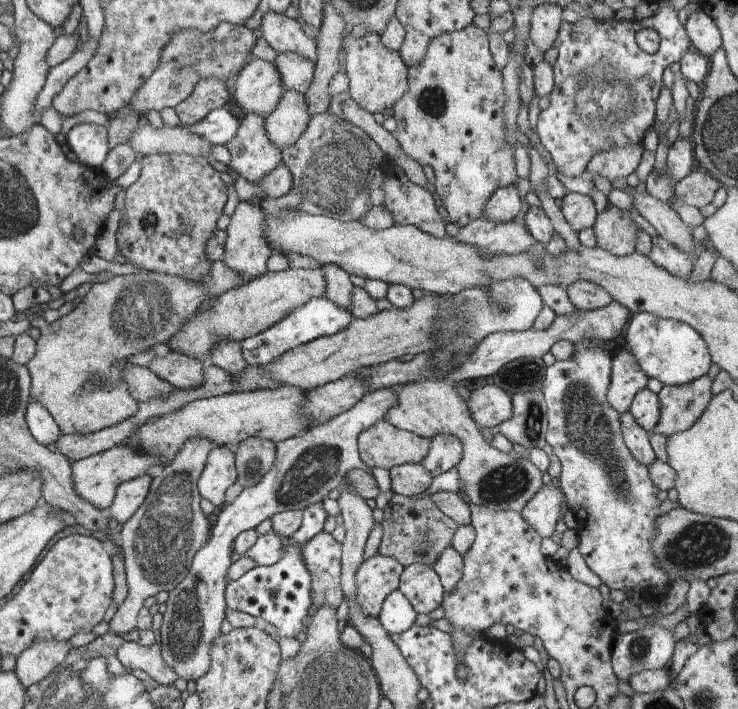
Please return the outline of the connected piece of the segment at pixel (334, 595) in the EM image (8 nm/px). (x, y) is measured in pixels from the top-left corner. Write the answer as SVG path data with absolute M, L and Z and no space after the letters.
M320 531L308 544L304 544L302 558L313 575L314 608L310 614L316 614L316 610L326 604L337 609L342 602L340 544L337 538Z

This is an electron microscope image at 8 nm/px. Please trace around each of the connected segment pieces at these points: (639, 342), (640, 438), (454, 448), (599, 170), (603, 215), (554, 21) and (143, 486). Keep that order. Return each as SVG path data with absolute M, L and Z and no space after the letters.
M648 313L635 314L626 328L626 349L634 354L648 378L660 380L663 386L684 386L708 374L711 356L702 335L685 322L656 318Z
M629 410L621 414L622 438L632 456L647 467L657 458L649 441L649 433L636 422Z
M438 434L431 439L430 450L421 463L432 476L440 476L457 466L463 454L464 445L458 437Z
M641 143L632 144L628 148L614 148L610 152L597 153L586 165L592 176L606 178L611 183L618 178L626 179L642 162L645 149Z
M612 206L597 213L593 230L598 247L616 256L626 256L635 251L642 228L631 219L630 211Z
M544 3L534 8L529 38L540 50L546 51L554 44L558 36L558 26L563 22L563 10L561 5L554 3Z
M144 474L122 482L116 489L116 498L107 510L110 519L114 518L119 524L130 520L146 500L152 479L150 475Z

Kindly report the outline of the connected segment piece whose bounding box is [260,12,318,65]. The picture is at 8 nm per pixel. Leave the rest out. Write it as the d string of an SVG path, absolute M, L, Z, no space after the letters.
M268 12L262 20L260 31L277 53L296 52L300 56L306 56L316 65L318 56L316 40L304 32L298 20L278 12Z

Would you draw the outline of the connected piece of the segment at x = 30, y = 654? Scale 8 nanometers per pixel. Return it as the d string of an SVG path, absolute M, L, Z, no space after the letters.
M36 640L30 648L16 657L15 672L24 688L46 679L66 658L72 644L70 640Z

